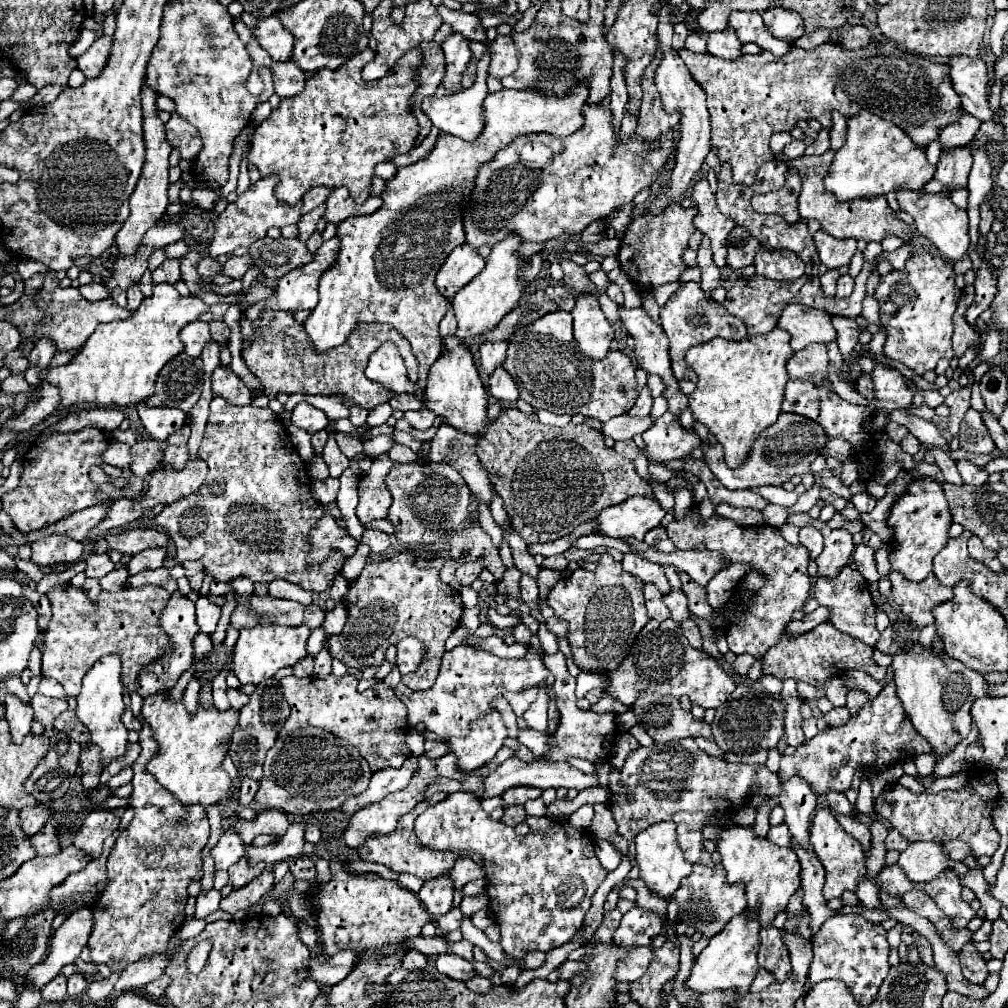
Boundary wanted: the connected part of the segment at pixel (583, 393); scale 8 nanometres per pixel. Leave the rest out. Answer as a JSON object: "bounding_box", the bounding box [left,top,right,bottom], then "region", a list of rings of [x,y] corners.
{"bounding_box":[502,310,638,422],"region":[[[556,310],[556,312],[544,314],[542,318],[538,318],[538,322],[532,322],[530,326],[522,326],[522,330],[516,330],[510,336],[508,356],[506,356],[506,362],[502,364],[502,368],[514,378],[514,382],[520,390],[520,398],[524,402],[532,404],[534,408],[544,408],[554,414],[570,414],[570,416],[584,414],[584,416],[596,418],[600,422],[606,422],[612,416],[620,416],[628,408],[632,408],[638,398],[638,394],[634,390],[636,362],[622,350],[610,350],[604,360],[594,362],[594,360],[586,358],[580,350],[574,350],[574,348],[576,348],[576,342],[572,336],[572,316],[570,316],[570,312]]]}

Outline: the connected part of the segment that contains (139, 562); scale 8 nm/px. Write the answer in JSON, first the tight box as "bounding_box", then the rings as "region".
{"bounding_box":[128,548,166,576],"region":[[[148,548],[136,556],[130,558],[128,562],[128,574],[134,576],[134,574],[140,574],[144,570],[152,570],[152,568],[160,568],[162,566],[162,560],[166,556],[166,548]]]}

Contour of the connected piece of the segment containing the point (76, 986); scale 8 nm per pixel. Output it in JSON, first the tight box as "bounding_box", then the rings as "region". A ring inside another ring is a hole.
{"bounding_box":[68,974,88,998],"region":[[[72,974],[68,978],[68,998],[78,998],[86,990],[88,978],[82,974]]]}

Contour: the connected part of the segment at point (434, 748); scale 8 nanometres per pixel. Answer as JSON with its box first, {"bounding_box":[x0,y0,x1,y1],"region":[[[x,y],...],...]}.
{"bounding_box":[424,740,450,758],"region":[[[426,740],[424,744],[426,744],[426,756],[430,758],[438,758],[450,752],[450,748],[443,741]]]}

